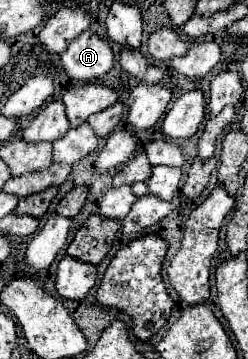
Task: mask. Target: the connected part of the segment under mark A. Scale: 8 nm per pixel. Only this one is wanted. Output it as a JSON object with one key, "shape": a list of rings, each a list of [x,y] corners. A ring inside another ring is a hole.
{"shape":[[[86,30],[70,42],[62,54],[62,66],[70,78],[90,82],[114,66],[114,52],[110,42],[102,40],[92,30]]]}

